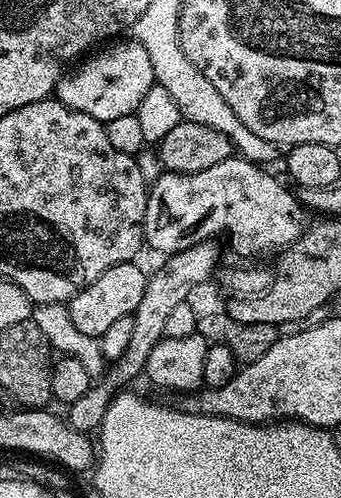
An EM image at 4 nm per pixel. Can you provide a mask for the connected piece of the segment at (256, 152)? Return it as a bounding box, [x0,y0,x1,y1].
[132,16,283,166]

